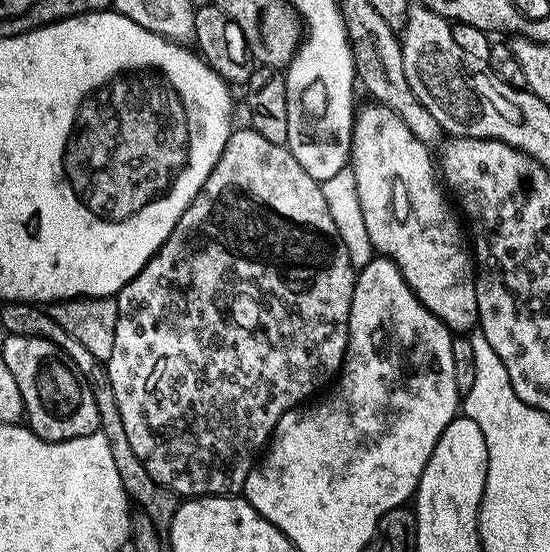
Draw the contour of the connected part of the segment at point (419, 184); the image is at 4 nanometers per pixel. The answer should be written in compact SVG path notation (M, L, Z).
M373 101L367 104L367 107L363 111L361 108L354 117L348 165L356 177L356 191L360 193L360 207L364 212L364 225L368 228L368 237L372 237L375 252L398 266L412 293L416 293L419 301L444 326L454 333L469 332L469 327L473 328L478 322L474 284L476 263L472 258L472 247L464 234L463 224L462 227L458 224L459 216L456 211L454 216L454 211L450 208L451 200L440 182L435 160L434 163L430 160L431 148L421 143L416 133L412 133L412 129L408 129L408 125L404 125L404 121L400 121L400 117L392 113L392 109Z

